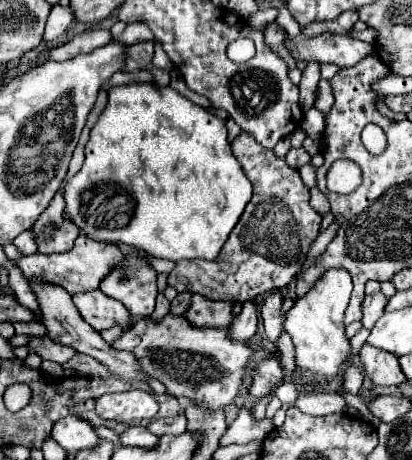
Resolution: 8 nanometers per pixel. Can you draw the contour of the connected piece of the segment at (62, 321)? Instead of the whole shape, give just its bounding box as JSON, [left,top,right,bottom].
[28,281,142,379]

